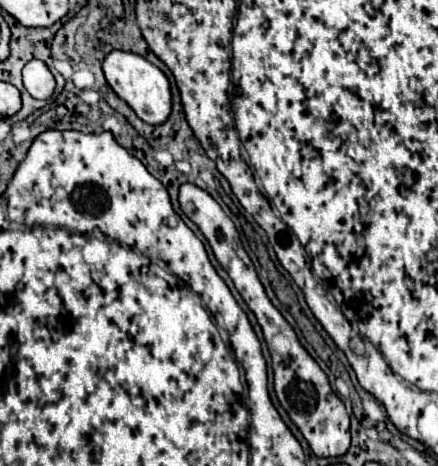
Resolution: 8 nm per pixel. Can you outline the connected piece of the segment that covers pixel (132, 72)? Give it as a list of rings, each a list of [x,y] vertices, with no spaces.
[[[113,50],[103,62],[103,72],[105,72],[107,84],[115,90],[115,94],[121,100],[125,100],[133,108],[133,112],[143,122],[157,126],[169,118],[169,114],[171,114],[171,86],[169,86],[167,76],[155,64],[147,62],[139,54]]]

